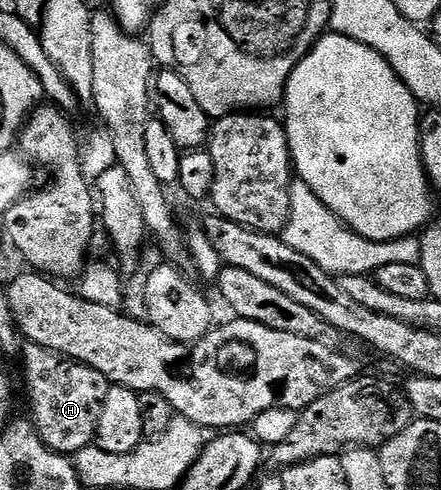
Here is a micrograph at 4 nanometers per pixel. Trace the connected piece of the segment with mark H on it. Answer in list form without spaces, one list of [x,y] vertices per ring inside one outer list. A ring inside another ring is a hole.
[[[27,345],[23,349],[23,356],[26,386],[32,390],[30,414],[38,435],[46,446],[58,454],[72,456],[91,445],[110,387],[104,374],[63,358],[61,354],[52,353],[43,346]]]

